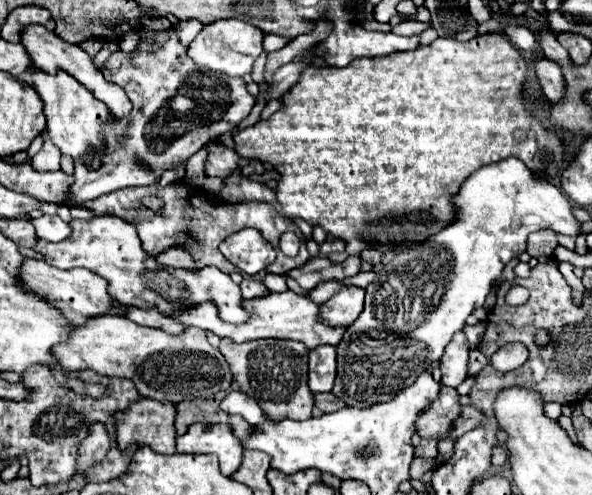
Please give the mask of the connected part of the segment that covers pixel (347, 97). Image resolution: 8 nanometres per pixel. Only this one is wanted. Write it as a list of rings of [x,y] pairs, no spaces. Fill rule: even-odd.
[[[501,32],[481,34],[467,42],[459,42],[453,38],[437,38],[433,44],[417,46],[411,52],[395,52],[395,54],[387,54],[379,58],[359,58],[345,68],[309,66],[303,72],[301,80],[291,88],[291,92],[283,96],[281,110],[277,110],[271,118],[259,120],[255,126],[233,134],[235,152],[239,152],[239,156],[245,160],[261,160],[261,162],[273,164],[273,168],[281,174],[281,180],[277,186],[277,200],[283,206],[283,214],[299,216],[307,220],[311,226],[319,224],[325,228],[327,234],[335,238],[343,238],[347,242],[347,254],[359,254],[365,248],[375,248],[379,252],[387,252],[391,248],[399,252],[399,250],[421,244],[425,238],[441,232],[443,228],[447,228],[447,224],[455,222],[457,208],[453,204],[453,196],[459,192],[461,184],[485,164],[503,160],[507,156],[515,156],[533,172],[535,178],[543,178],[543,180],[559,178],[561,162],[565,156],[565,144],[563,144],[563,138],[555,130],[547,128],[541,120],[537,120],[527,110],[525,106],[527,100],[523,92],[525,72],[527,72],[525,58],[519,54],[517,48],[513,48],[509,38]]]

